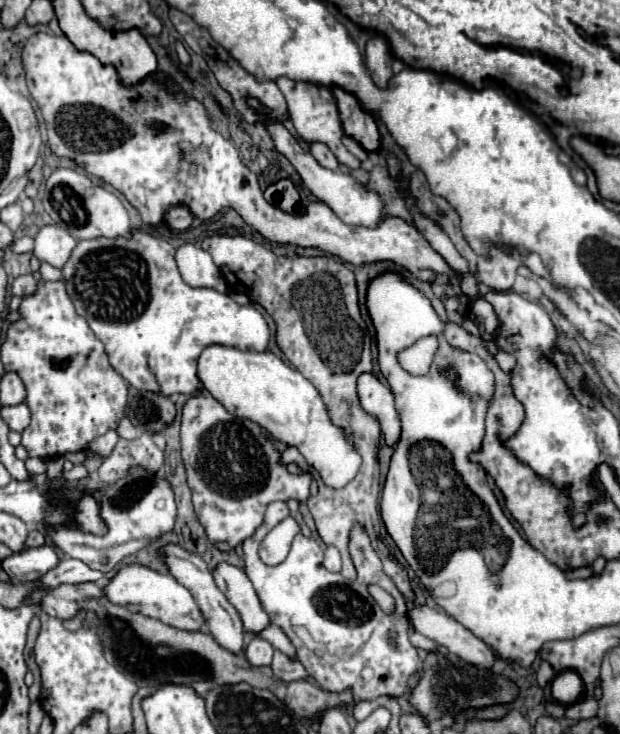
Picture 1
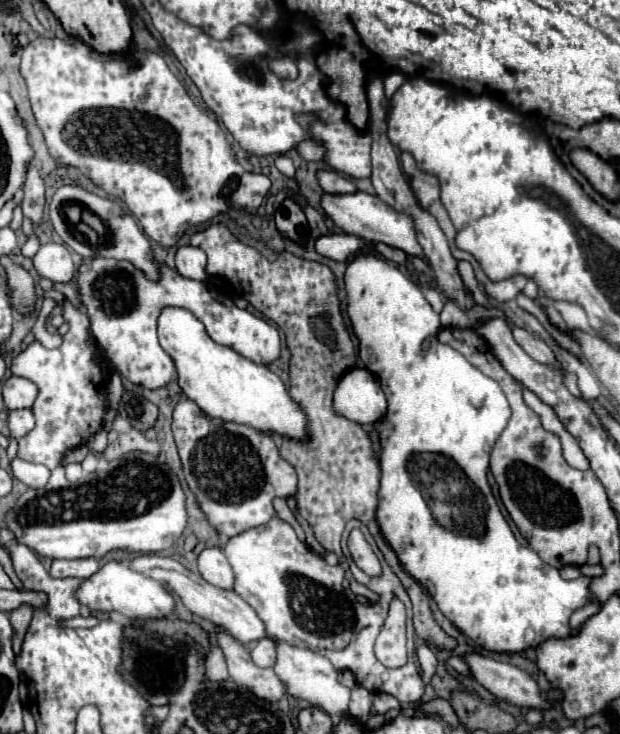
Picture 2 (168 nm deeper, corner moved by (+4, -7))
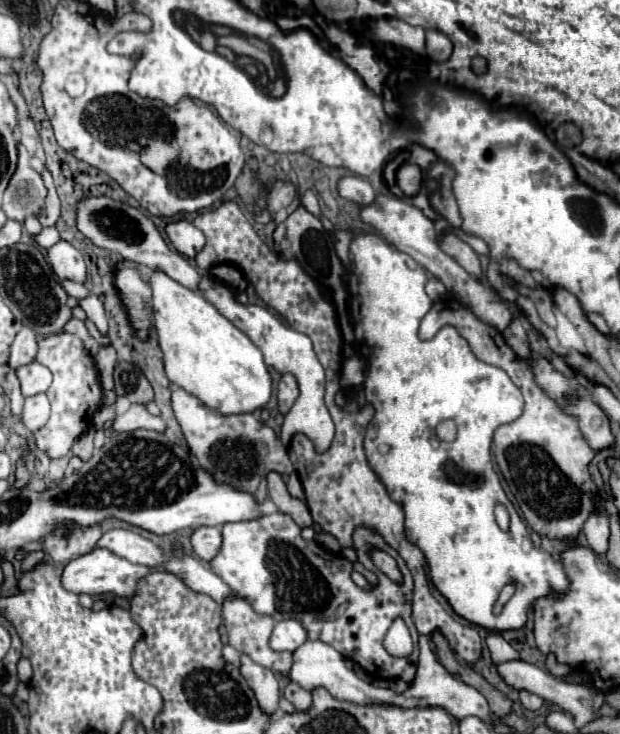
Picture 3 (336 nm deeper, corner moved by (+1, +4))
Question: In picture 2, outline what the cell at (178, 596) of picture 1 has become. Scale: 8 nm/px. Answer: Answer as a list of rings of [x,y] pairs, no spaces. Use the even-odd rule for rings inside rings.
[[[106,562],[98,572],[94,572],[88,580],[76,590],[76,600],[88,606],[92,612],[120,612],[132,620],[146,620],[146,618],[168,618],[174,612],[174,598],[172,594],[156,580],[130,570],[124,562]]]

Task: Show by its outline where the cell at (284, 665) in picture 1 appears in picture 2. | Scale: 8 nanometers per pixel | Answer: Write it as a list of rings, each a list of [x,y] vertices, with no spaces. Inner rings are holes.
[[[218,632],[218,644],[224,650],[230,678],[240,684],[248,686],[256,696],[268,702],[280,702],[284,696],[284,684],[278,680],[272,668],[258,668],[250,660],[250,652],[230,634]]]

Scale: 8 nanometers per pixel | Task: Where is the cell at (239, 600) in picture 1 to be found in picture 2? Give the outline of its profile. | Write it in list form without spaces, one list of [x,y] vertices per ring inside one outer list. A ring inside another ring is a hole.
[[[204,548],[198,554],[198,570],[202,578],[218,588],[232,590],[234,584],[234,572],[220,548]]]

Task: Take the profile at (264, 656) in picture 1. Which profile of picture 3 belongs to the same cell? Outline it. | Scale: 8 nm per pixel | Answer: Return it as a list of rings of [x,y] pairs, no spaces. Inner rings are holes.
[[[279,621],[273,627],[273,633],[269,637],[269,647],[273,651],[295,651],[303,641],[307,641],[307,633],[299,621]]]

